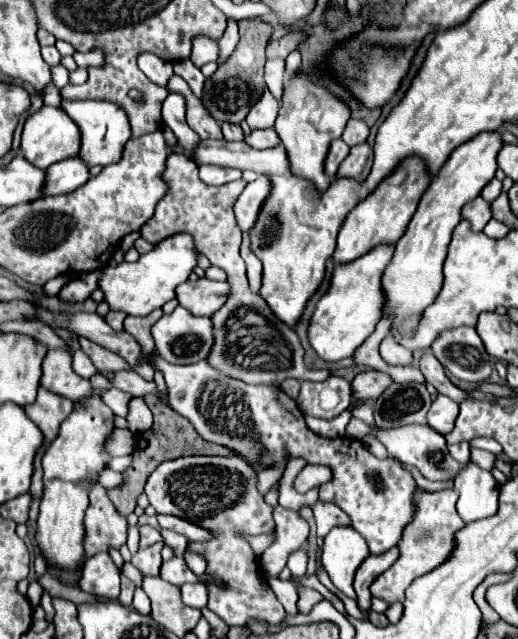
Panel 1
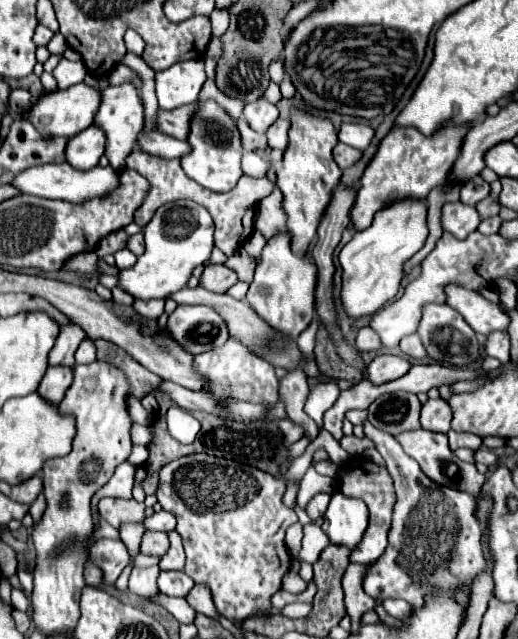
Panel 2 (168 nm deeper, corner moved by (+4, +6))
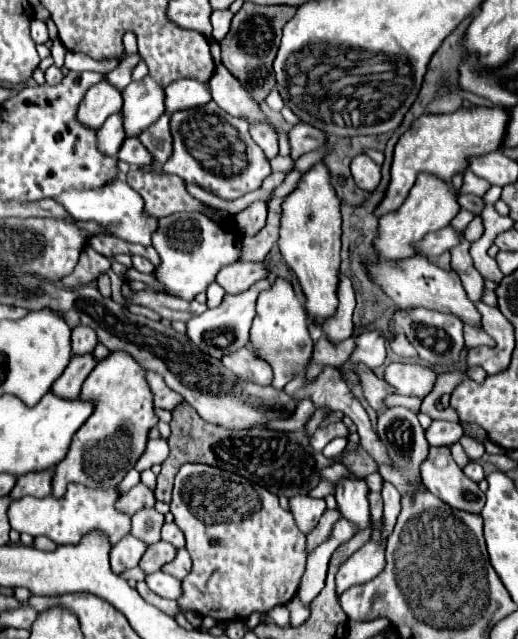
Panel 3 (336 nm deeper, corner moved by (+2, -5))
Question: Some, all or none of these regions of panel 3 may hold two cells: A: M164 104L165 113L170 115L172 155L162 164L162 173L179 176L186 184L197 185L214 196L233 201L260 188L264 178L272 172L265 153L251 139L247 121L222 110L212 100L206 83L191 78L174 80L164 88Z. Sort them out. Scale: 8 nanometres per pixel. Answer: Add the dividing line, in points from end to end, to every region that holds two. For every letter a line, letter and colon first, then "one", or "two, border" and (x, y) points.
A: two, border (211, 100), (196, 107), (174, 111), (170, 115)

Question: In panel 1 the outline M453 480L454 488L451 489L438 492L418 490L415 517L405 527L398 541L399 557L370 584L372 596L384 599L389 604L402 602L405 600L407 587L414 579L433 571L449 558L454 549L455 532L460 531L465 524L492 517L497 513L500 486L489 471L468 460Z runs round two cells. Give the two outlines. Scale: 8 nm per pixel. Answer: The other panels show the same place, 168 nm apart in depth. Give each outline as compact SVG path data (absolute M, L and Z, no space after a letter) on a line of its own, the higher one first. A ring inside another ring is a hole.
M468 460L453 480L458 493L456 508L465 524L497 513L500 486L489 471Z
M455 488L444 489L438 492L426 492L418 490L416 493L416 514L413 522L405 527L401 539L398 541L399 557L395 563L381 573L377 579L370 584L370 592L374 597L384 599L385 602L405 600L405 593L409 584L416 578L433 571L449 558L454 549L454 534L464 527L465 522L459 516L456 503L458 493Z

